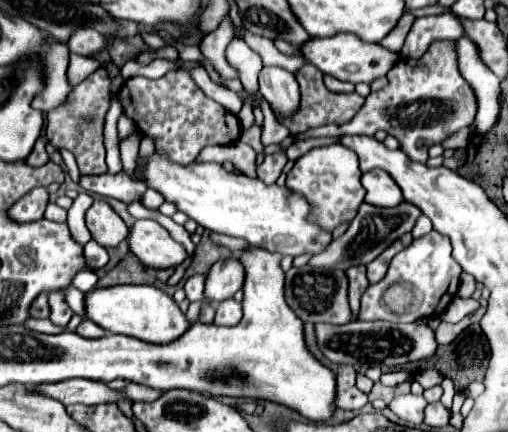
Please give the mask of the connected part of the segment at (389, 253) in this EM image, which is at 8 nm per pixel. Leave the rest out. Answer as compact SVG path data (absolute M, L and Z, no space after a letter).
M412 234L402 236L400 240L396 240L394 244L390 244L378 258L374 258L374 260L366 266L366 268L368 268L368 280L370 280L370 284L376 284L380 278L386 276L386 270L388 270L390 260L392 260L400 250L404 250L410 242L412 242Z

